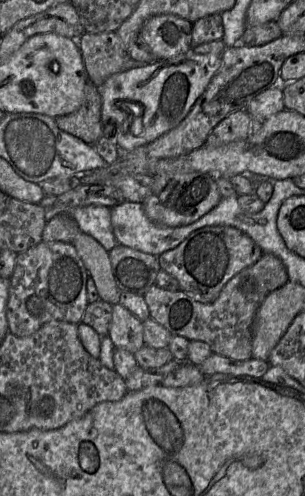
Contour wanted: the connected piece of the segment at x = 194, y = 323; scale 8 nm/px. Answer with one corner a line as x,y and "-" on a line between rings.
264,254
256,263
234,275
211,303
202,303
181,290
168,291
155,284
144,295
150,318
171,335
207,343
213,353
234,360
252,358
253,324
259,307
273,291
289,282
280,258

